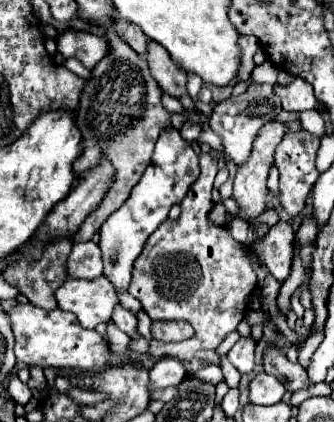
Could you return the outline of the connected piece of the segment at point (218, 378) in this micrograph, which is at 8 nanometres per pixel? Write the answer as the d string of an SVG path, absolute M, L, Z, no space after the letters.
M204 366L202 370L198 370L196 372L196 378L198 380L202 380L202 382L212 382L212 384L218 384L218 382L222 382L224 380L224 374L222 374L222 370L220 370L220 366Z

